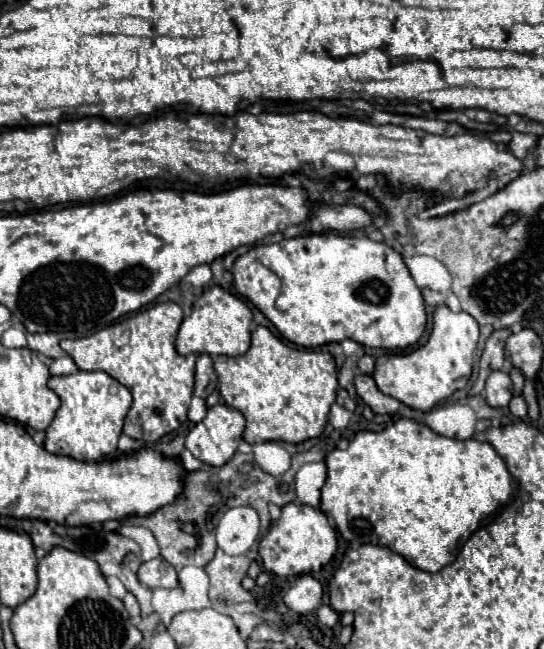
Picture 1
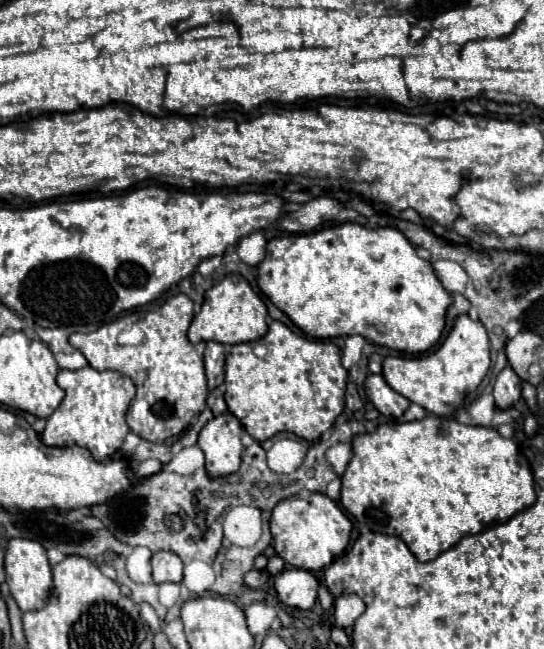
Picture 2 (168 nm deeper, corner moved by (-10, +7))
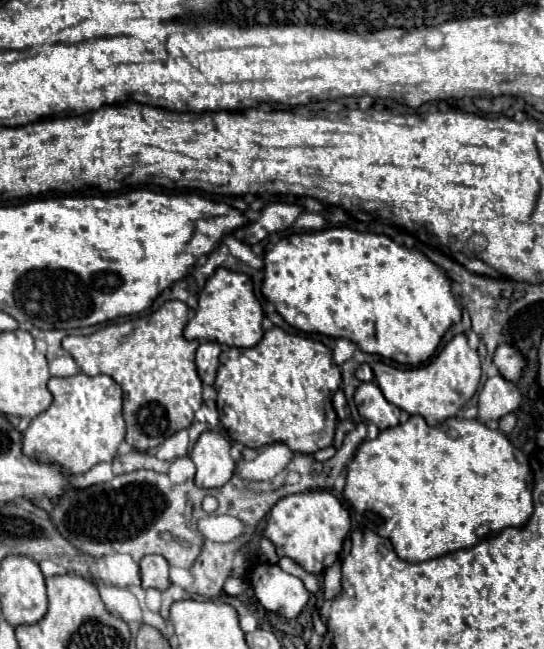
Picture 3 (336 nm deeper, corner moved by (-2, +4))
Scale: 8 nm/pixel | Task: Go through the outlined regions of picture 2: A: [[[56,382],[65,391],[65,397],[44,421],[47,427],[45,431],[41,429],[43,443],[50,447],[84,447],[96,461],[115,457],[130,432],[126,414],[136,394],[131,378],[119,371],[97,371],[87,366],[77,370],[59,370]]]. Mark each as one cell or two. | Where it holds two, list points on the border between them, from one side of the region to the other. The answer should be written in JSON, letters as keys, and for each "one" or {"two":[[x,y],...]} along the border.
{"A":"one"}

